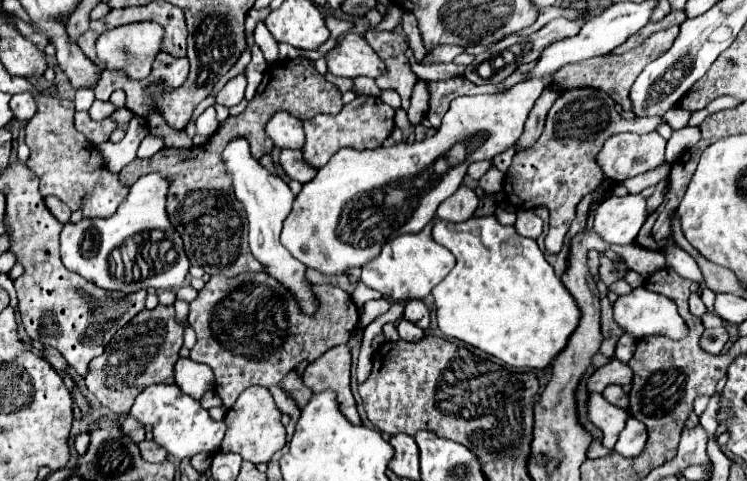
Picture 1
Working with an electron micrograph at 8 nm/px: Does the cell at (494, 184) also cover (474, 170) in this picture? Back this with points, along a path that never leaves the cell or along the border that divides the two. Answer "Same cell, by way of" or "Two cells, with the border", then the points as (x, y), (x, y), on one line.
Two cells, with the border (479, 181), (486, 173), (488, 173), (488, 171), (493, 166)

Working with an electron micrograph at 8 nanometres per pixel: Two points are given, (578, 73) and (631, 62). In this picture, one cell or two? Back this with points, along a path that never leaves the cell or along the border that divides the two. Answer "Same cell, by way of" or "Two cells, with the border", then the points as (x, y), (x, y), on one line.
Same cell, by way of (605, 68)

